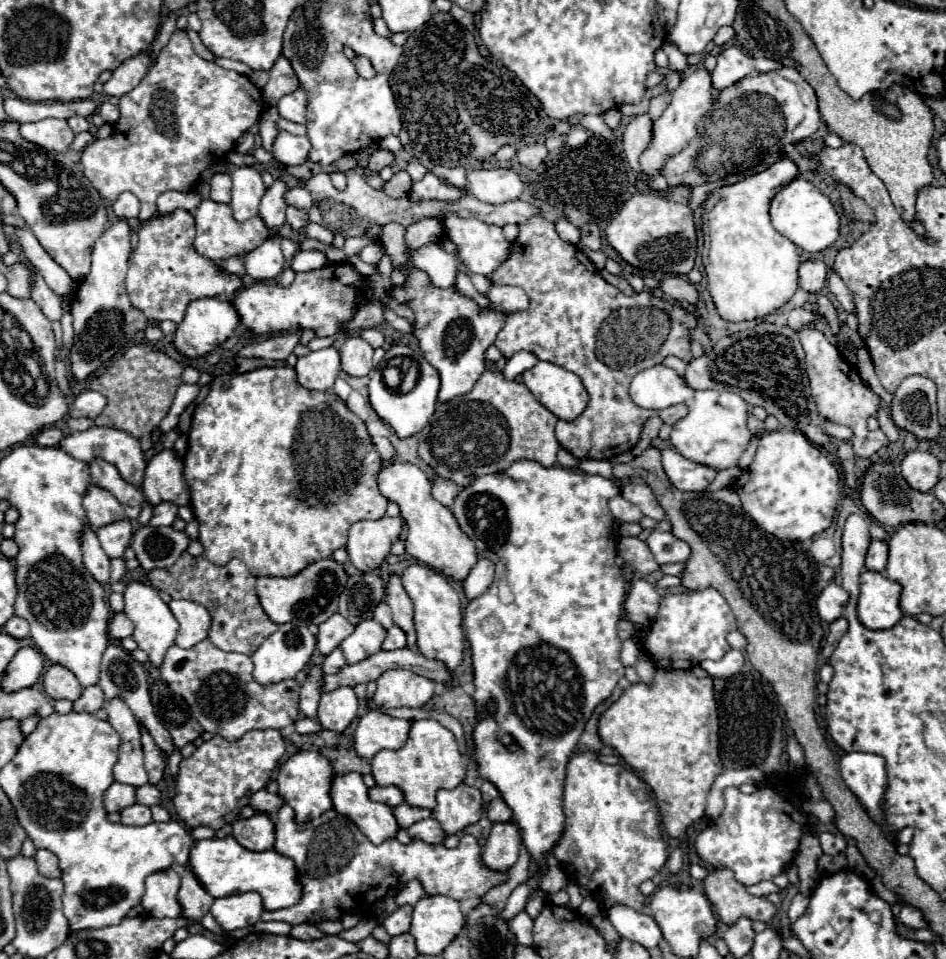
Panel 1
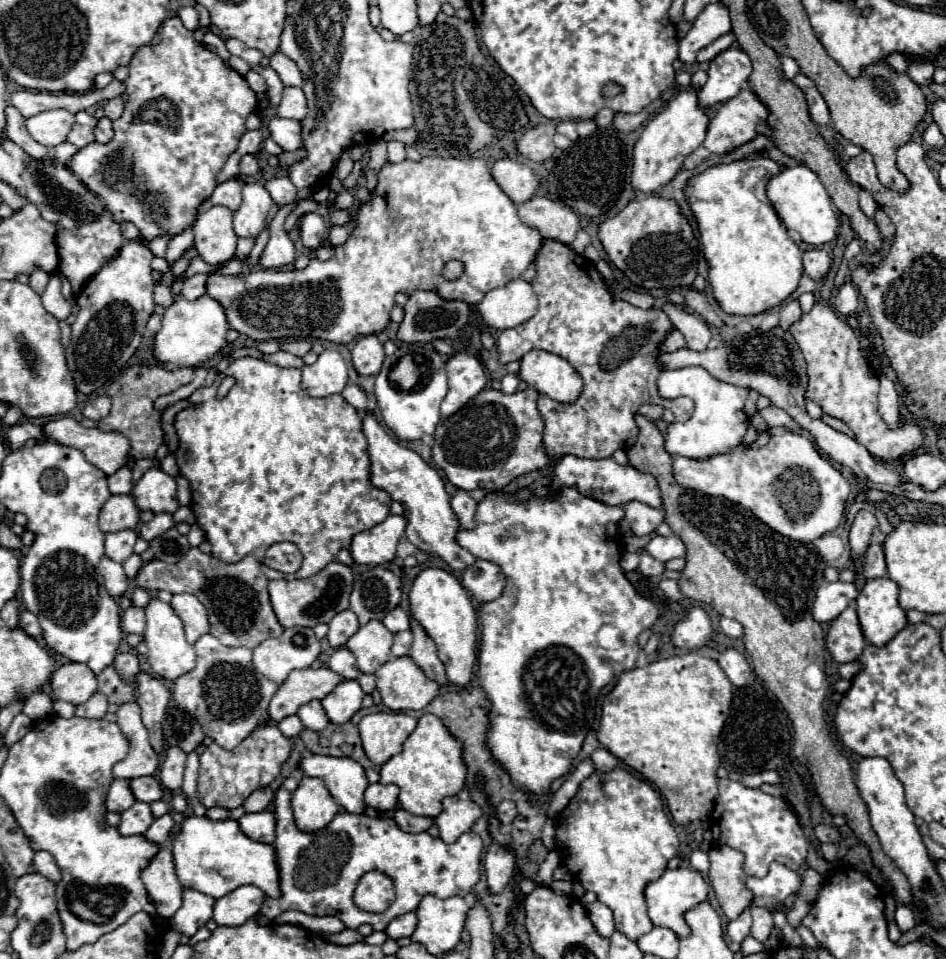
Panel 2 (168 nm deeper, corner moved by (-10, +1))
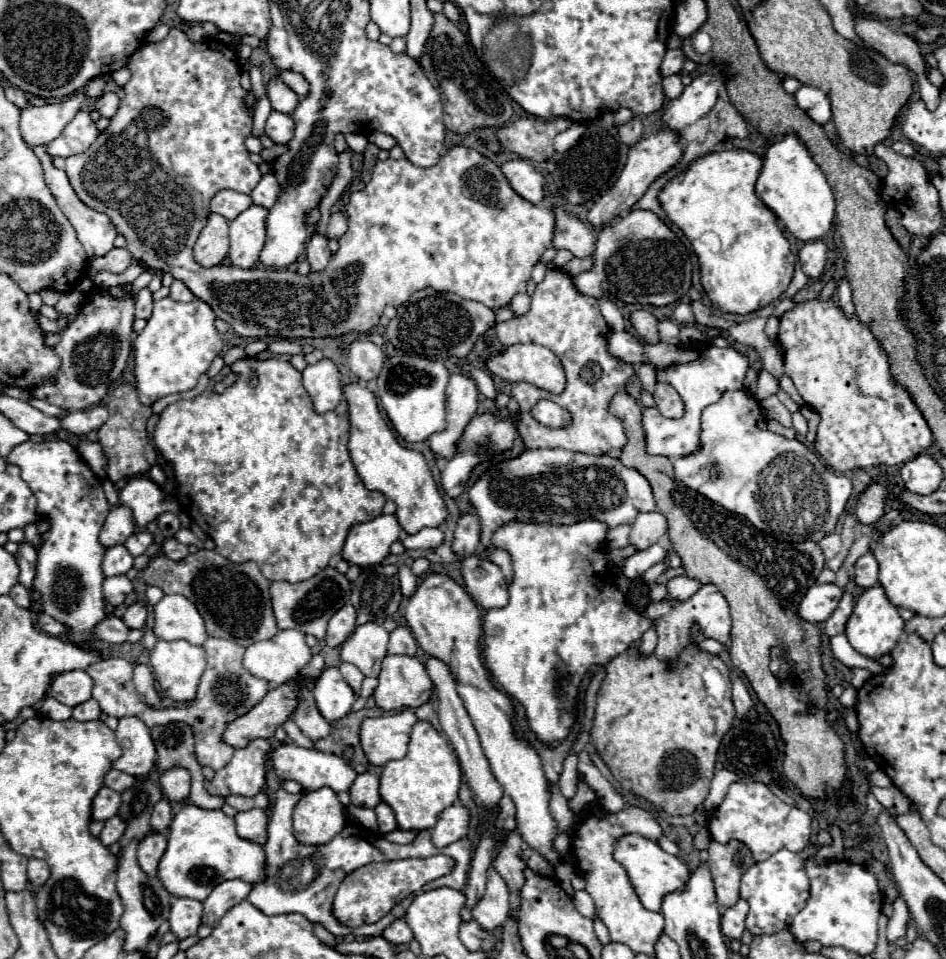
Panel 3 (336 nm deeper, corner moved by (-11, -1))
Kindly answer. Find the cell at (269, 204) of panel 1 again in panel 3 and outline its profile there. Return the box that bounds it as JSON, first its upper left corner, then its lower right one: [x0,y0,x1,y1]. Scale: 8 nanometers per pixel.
[169,280,195,302]

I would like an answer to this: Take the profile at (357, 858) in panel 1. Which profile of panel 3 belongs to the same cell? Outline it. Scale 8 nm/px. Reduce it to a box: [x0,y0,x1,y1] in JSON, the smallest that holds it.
[247,788,471,936]

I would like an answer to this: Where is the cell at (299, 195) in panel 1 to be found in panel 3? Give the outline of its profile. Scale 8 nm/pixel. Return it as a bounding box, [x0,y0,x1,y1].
[249,174,279,208]

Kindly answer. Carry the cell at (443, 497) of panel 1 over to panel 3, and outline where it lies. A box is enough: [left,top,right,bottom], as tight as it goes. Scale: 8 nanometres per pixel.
[453,514,479,556]

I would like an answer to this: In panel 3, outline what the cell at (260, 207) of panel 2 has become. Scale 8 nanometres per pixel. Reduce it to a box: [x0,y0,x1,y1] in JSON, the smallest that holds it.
[229,206,267,268]

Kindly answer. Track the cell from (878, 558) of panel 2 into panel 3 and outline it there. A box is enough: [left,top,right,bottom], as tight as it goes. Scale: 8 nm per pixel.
[853,552,879,588]

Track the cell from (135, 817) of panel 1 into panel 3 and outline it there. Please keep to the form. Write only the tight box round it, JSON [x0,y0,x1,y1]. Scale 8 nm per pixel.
[99,816,125,846]

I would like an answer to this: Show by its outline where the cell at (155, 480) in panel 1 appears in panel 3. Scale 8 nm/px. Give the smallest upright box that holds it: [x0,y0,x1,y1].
[119,476,179,526]

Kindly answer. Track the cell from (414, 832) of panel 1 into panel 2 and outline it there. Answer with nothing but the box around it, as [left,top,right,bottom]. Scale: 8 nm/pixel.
[394,808,434,832]

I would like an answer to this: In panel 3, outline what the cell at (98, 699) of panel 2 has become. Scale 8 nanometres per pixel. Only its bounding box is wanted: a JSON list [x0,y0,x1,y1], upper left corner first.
[73,698,101,722]

